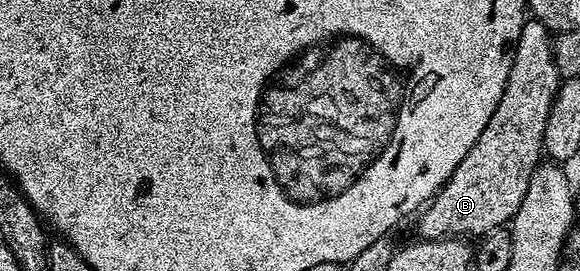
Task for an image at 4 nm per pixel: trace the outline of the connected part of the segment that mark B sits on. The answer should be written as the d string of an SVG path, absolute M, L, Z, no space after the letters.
M526 20L513 51L513 66L503 99L499 99L499 107L495 107L495 115L487 119L487 127L483 127L479 139L475 139L475 147L467 151L463 163L455 167L437 196L424 206L421 222L417 225L421 232L418 234L433 239L464 238L466 235L480 239L493 229L512 222L519 211L519 203L523 203L523 195L527 195L533 170L542 164L543 131L562 80L553 58L549 30L543 23Z

